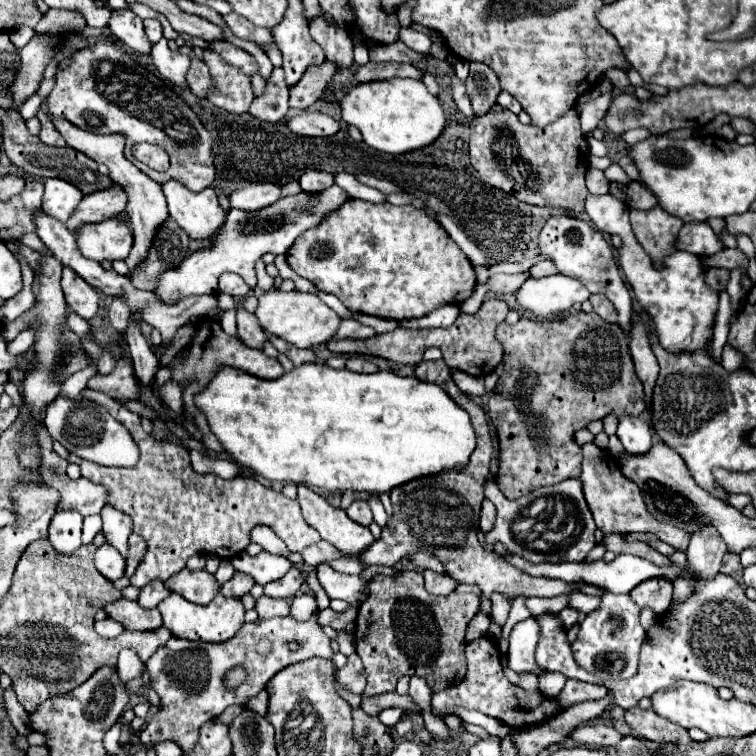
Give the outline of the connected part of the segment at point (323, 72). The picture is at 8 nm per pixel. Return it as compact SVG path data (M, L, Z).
M330 60L308 66L300 82L290 88L290 108L296 108L296 110L310 108L316 100L322 98L326 84L334 78L336 72L338 72L338 66Z

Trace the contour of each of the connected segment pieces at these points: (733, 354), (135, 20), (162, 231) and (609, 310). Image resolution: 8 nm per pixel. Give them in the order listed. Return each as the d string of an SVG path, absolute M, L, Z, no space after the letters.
M730 344L724 346L724 350L722 350L724 368L740 368L742 366L742 360L744 360L744 356L736 348L730 348Z
M128 8L124 10L112 10L112 18L108 22L108 28L134 52L138 54L150 54L152 42L144 34L142 20L130 12Z
M168 218L162 226L158 226L156 236L148 248L148 256L130 274L132 286L140 290L152 290L152 284L160 272L174 268L188 256L188 244L188 234L172 218Z
M592 294L592 296L590 296L590 302L592 302L592 306L594 306L594 312L596 312L600 318L604 318L606 322L618 322L618 312L616 312L616 308L612 306L612 302L610 302L606 296L602 296L602 294Z

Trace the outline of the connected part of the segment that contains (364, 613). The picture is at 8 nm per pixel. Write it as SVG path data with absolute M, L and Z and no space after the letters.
M402 570L394 576L376 574L368 582L366 600L358 608L354 632L356 654L362 658L368 676L368 686L362 696L370 698L394 692L402 676L422 676L434 692L462 680L466 670L464 632L478 610L480 598L476 594L430 594L424 588L422 572Z

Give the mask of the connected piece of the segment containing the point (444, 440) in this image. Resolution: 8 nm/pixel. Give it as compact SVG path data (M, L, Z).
M308 362L302 366L296 366L294 370L282 374L276 380L260 380L256 376L250 376L248 372L240 372L238 368L228 368L228 366L220 366L216 370L216 374L212 376L212 380L208 382L208 386L198 392L194 396L194 404L196 408L200 408L200 412L206 416L208 426L212 430L212 434L218 438L218 442L222 444L224 452L244 470L270 480L270 482L292 482L292 484L306 484L310 488L322 488L328 492L344 492L344 490L370 490L370 492L390 492L396 484L404 484L408 480L414 480L416 476L428 476L434 472L440 472L444 468L462 468L474 446L476 446L476 436L470 424L470 416L466 410L462 410L460 406L456 406L456 402L436 384L428 384L428 382L420 382L412 376L408 378L400 378L392 372L376 372L376 374L356 374L350 372L346 368L336 370L330 368L326 362Z

